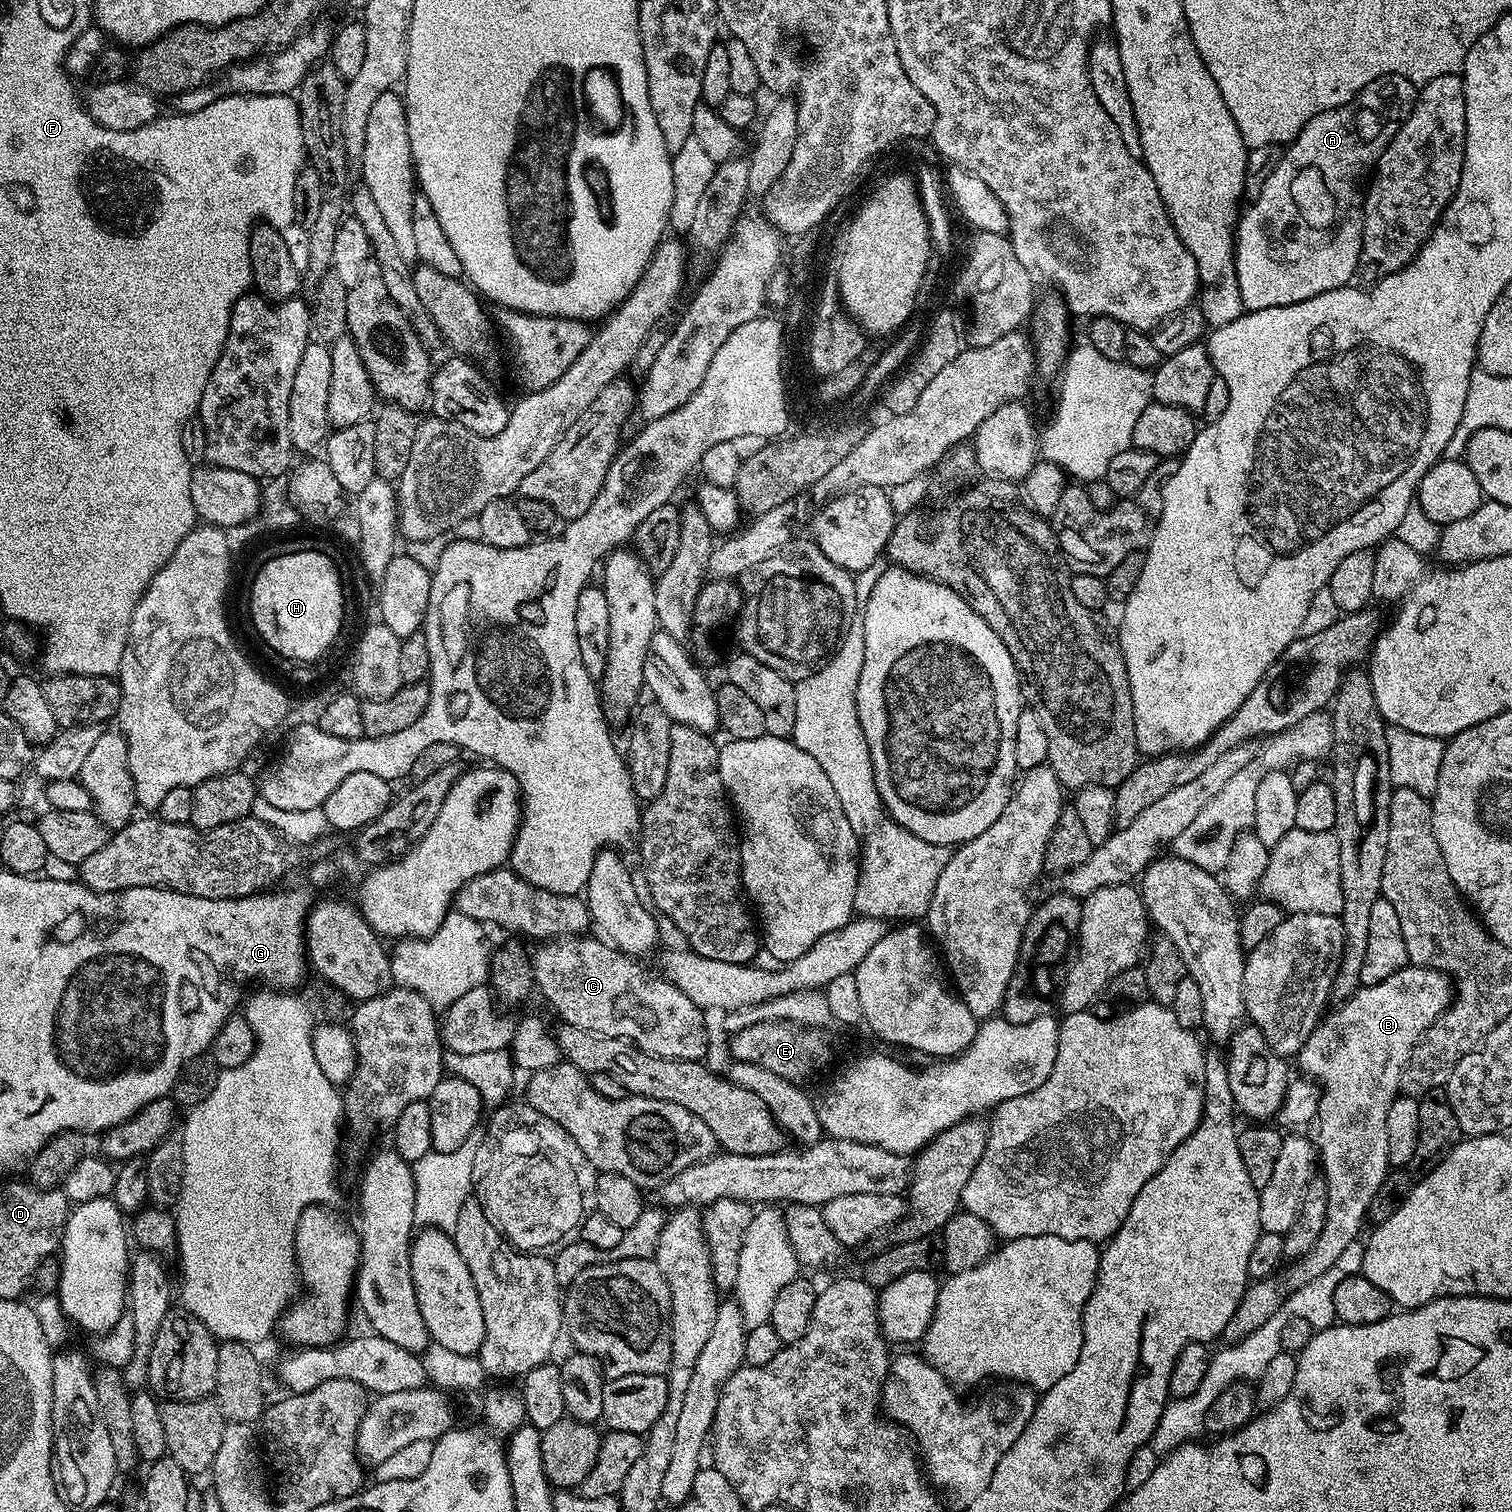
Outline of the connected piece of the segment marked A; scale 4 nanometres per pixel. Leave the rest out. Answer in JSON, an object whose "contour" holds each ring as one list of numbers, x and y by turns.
{"contour":[[1379,76,1346,106,1310,118,1291,144,1283,149,1274,174,1270,174,1262,186,1260,197,1247,205,1236,226,1238,290,1242,290,1242,302,1247,311,1306,302,1318,294,1353,283,1360,267,1366,181,1382,150,1386,150,1394,134,1398,134,1406,118,1410,118,1417,95,1417,85,1406,78]]}

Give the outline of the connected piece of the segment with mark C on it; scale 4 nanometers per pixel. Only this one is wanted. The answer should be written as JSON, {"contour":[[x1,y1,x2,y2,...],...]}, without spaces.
{"contour":[[560,936,557,940,543,941,537,947,540,949,531,953,535,987,561,1016,559,1019,606,1038,625,1040,654,1057,705,1059,708,1050,705,1011,667,980,651,980,633,957,593,936]]}

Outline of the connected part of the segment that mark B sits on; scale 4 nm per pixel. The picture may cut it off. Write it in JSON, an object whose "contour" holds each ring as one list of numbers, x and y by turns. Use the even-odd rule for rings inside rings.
{"contour":[[1409,966,1398,970,1398,974,1390,974,1386,982,1365,984,1357,988,1349,1000,1339,1001,1335,1005,1336,1009,1333,1007,1317,1024,1310,1038,1306,1038,1298,1053,1299,1071,1305,1077,1314,1078,1323,1089,1316,1120,1320,1124,1318,1160,1321,1165,1324,1163,1322,1175,1328,1183,1328,1201,1326,1222,1322,1226,1322,1234,1318,1234,1318,1242,1314,1242,1305,1256,1289,1263,1292,1264,1288,1268,1289,1289,1302,1287,1314,1278,1321,1277,1334,1266,1335,1260,1350,1242,1361,1239,1360,1227,1368,1220,1370,1202,1374,1194,1378,1194,1390,1171,1390,1149,1386,1143,1386,1114,1390,1111,1390,1102,1401,1095,1404,1071,1408,1068,1414,1046,1453,1000,1454,984,1445,973,1439,972,1437,968]]}

